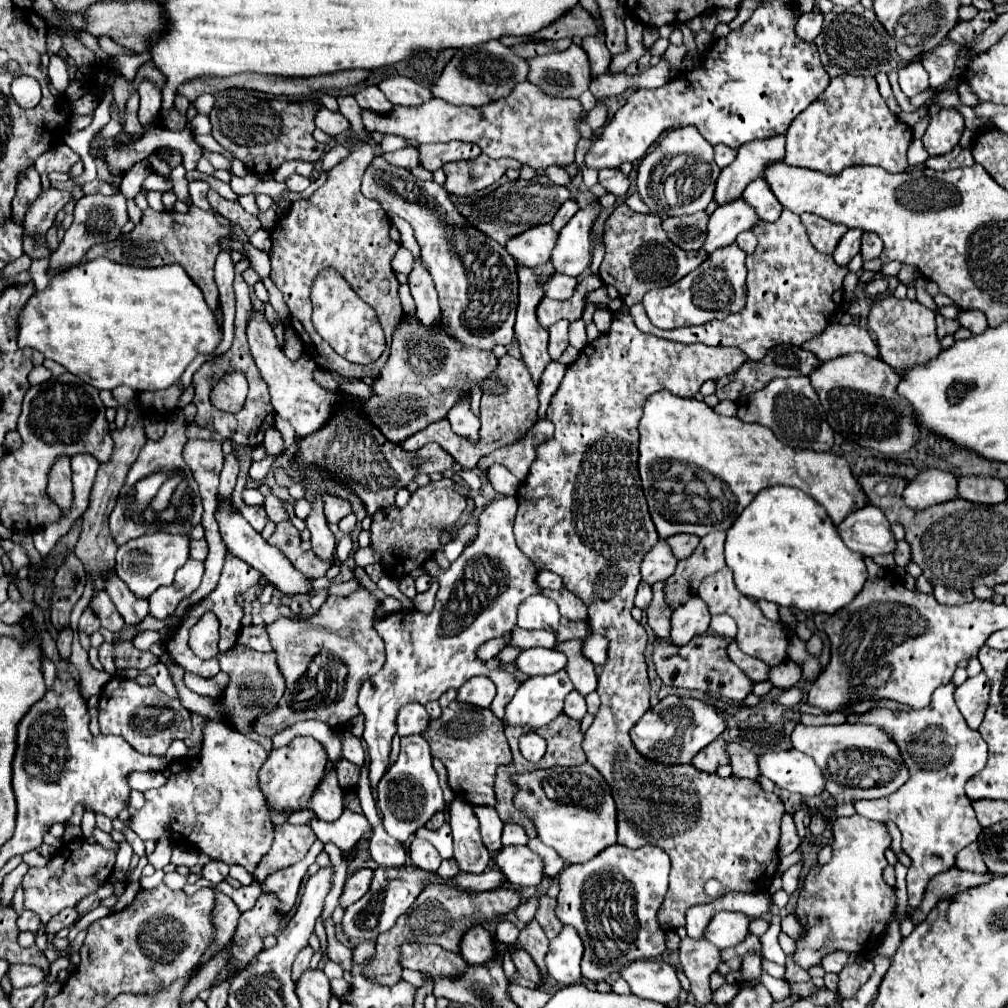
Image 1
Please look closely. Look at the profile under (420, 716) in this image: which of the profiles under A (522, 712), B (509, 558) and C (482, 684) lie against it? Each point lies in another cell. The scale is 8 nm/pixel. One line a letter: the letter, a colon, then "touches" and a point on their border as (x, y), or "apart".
A: apart
B: touches (400, 708)
C: apart

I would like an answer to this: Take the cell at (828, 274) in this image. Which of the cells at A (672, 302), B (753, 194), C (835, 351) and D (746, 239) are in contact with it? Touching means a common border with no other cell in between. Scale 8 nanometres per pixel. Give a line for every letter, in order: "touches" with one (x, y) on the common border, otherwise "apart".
A: touches (709, 320)
B: touches (775, 220)
C: touches (816, 336)
D: touches (756, 240)

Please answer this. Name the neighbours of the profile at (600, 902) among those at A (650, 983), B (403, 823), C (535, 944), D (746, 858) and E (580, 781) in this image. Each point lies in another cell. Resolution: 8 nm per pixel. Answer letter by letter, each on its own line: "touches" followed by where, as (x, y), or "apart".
A: touches (637, 960)
B: apart
C: apart
D: touches (668, 874)
E: touches (593, 856)

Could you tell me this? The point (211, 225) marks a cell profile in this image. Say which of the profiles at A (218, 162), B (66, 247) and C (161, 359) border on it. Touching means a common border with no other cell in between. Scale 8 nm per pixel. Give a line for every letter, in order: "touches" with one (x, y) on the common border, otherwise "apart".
A: apart
B: touches (100, 243)
C: touches (165, 265)

